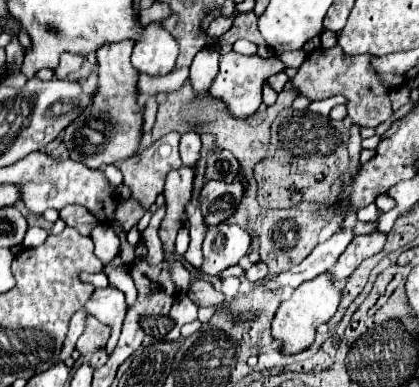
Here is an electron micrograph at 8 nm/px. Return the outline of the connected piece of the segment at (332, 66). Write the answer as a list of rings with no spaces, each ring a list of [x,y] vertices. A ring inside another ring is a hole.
[[[335,45],[331,49],[315,49],[313,53],[307,55],[307,59],[299,67],[297,75],[291,79],[291,85],[311,101],[327,99],[333,95],[343,95],[347,99],[345,107],[347,107],[347,115],[351,117],[351,121],[355,125],[375,129],[377,125],[381,125],[383,121],[387,121],[393,115],[393,107],[391,107],[391,99],[389,99],[391,87],[375,71],[375,67],[371,65],[371,59],[373,59],[373,55],[349,57],[343,53],[343,49],[339,45]]]

